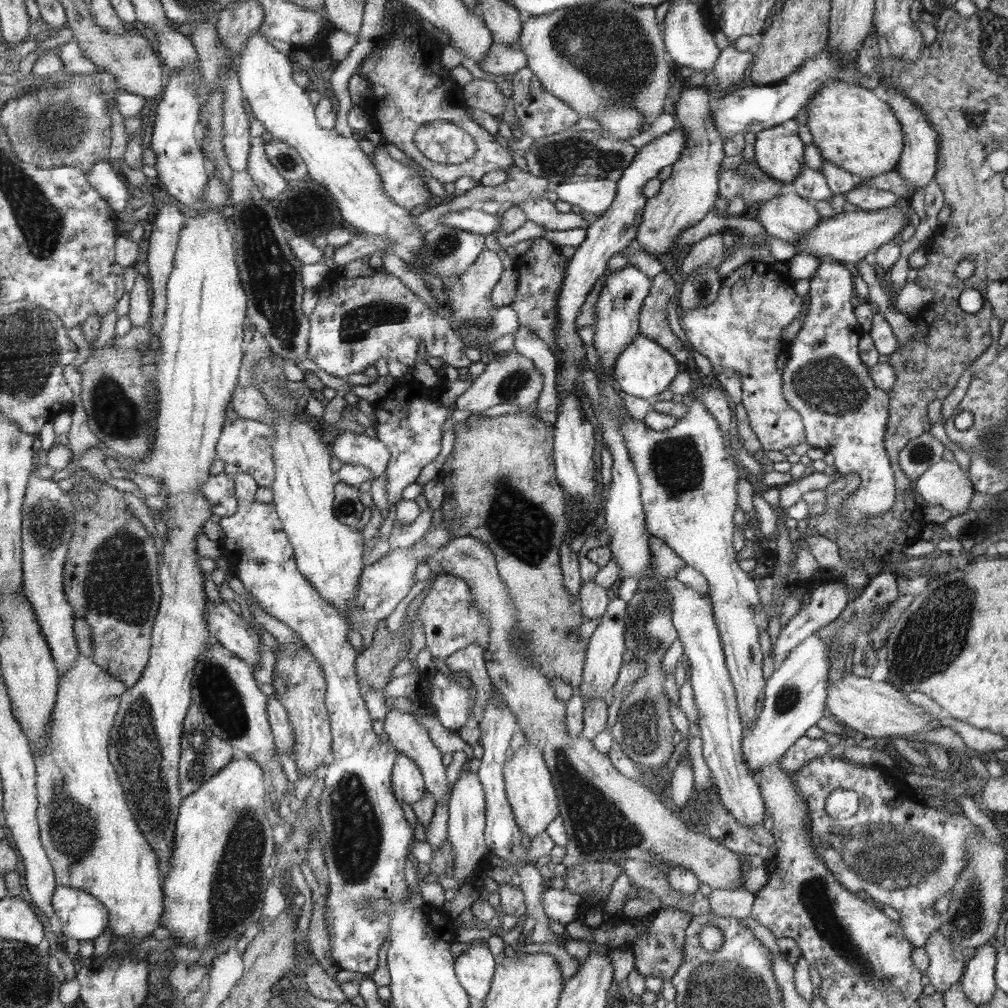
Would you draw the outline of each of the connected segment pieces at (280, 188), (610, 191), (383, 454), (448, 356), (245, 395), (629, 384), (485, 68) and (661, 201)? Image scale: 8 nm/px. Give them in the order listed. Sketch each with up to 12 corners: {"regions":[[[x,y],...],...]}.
{"regions":[[[252,137],[247,171],[264,199],[289,181],[269,161],[262,137]],[[576,175],[555,192],[562,202],[600,217],[616,200],[617,182]],[[342,431],[338,464],[361,464],[378,478],[390,452],[380,440]],[[396,276],[338,282],[308,359],[347,380],[381,358],[471,366],[452,320]],[[254,384],[237,386],[234,414],[269,425],[279,416]],[[638,334],[613,378],[630,396],[667,395],[678,360]],[[494,43],[478,68],[514,74],[527,67],[516,46]],[[684,87],[677,124],[689,136],[633,247],[675,249],[718,200],[725,139],[706,89]]]}

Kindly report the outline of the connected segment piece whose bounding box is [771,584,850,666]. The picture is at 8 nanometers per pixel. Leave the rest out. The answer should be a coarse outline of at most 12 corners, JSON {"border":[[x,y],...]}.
{"border":[[837,584],[812,588],[810,604],[773,642],[775,666],[850,602]]}

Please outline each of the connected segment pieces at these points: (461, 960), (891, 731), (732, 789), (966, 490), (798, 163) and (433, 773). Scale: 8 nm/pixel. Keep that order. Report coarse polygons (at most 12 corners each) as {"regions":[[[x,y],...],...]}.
{"regions":[[[485,939],[469,942],[457,958],[460,983],[484,1000],[495,973]],[[888,680],[828,684],[834,718],[882,742],[941,727]],[[660,583],[689,658],[718,802],[763,825],[744,721],[709,595]],[[935,462],[914,482],[928,506],[957,515],[973,496],[970,472]],[[784,124],[756,133],[755,161],[791,184],[804,142]],[[391,704],[384,732],[417,763],[439,803],[451,792],[443,754],[413,713]]]}

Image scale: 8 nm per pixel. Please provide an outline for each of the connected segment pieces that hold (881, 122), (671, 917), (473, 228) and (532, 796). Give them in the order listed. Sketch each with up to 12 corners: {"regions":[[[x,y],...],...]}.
{"regions":[[[850,79],[807,106],[823,158],[861,179],[896,168],[892,107]],[[662,908],[627,945],[640,974],[669,980],[685,958],[690,912]],[[481,207],[450,210],[439,224],[492,234],[501,217]],[[534,744],[504,765],[506,798],[534,839],[558,816],[553,774]]]}

